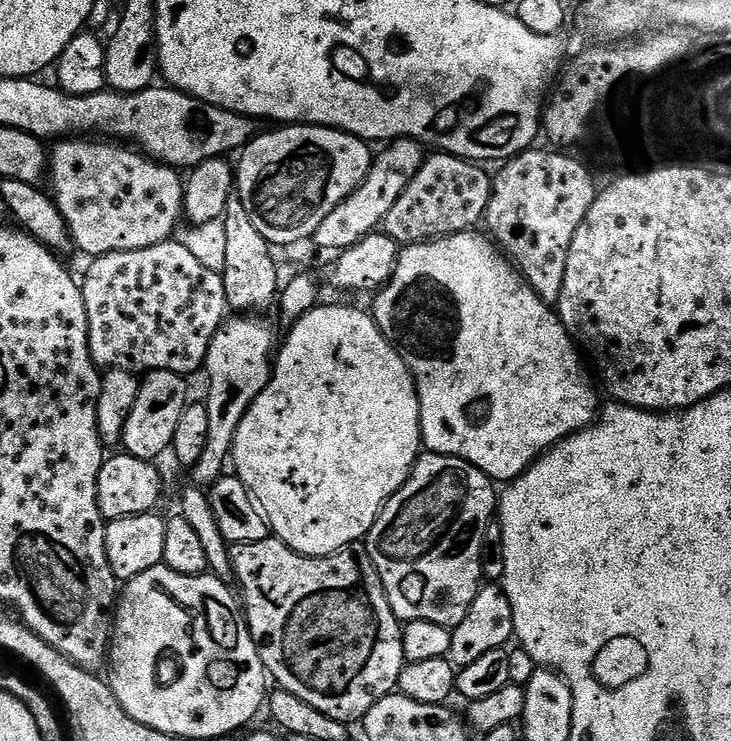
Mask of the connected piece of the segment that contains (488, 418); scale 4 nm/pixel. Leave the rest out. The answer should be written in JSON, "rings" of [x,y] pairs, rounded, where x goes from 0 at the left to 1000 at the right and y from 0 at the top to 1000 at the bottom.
{"rings":[[[642,310],[549,333],[535,375],[513,395],[514,406],[510,408],[509,416],[506,414],[506,425],[514,433],[521,451],[539,466],[550,489],[555,489],[566,510],[569,530],[575,538],[575,592],[579,603],[584,609],[598,610],[606,615],[632,618],[663,637],[676,650],[685,650],[684,648],[699,650],[709,646],[729,626],[735,615],[743,615],[763,595],[815,571],[818,545],[815,551],[815,529],[810,525],[803,505],[799,503],[800,487],[791,474],[791,466],[758,420],[756,412],[736,402],[733,393],[718,381],[705,360],[688,344],[681,343],[677,328],[666,317],[650,318],[650,316],[650,312]]]}

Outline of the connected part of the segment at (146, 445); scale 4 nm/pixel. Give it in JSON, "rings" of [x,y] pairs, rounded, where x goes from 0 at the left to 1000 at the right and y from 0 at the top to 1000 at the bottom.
{"rings":[[[227,499],[204,502],[192,513],[189,537],[183,543],[183,553],[178,553],[167,595],[168,609],[174,614],[212,622],[213,615],[234,606],[235,592],[244,580],[244,570],[260,544],[257,518],[252,513],[256,511],[248,503]]]}

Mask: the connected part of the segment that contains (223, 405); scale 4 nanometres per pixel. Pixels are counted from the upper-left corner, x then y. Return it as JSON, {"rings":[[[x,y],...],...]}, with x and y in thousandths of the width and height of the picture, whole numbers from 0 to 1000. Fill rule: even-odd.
{"rings":[[[323,424],[308,430],[289,459],[279,486],[278,501],[285,516],[279,544],[283,548],[286,584],[276,618],[265,633],[265,641],[275,648],[269,649],[279,656],[294,652],[305,641],[331,564],[353,532],[368,518],[376,466],[375,443],[369,433],[350,426],[354,425]]]}

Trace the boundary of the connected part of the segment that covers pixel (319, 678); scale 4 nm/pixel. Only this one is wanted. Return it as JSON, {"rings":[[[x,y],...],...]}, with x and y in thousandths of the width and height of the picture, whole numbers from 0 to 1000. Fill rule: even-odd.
{"rings":[[[376,726],[347,731],[346,734],[319,734],[315,744],[317,746],[317,775],[321,787],[328,787],[326,799],[331,806],[331,826],[339,838],[339,849],[345,857],[345,864],[350,869],[356,892],[361,895],[363,908],[376,922],[379,918],[383,922],[379,924],[387,933],[402,937],[402,942],[413,942],[413,947],[419,947],[419,953],[430,953],[430,958],[435,958],[458,972],[472,974],[497,973],[499,964],[506,958],[506,953],[512,953],[512,947],[535,939],[543,933],[547,911],[555,895],[553,873],[550,872],[550,861],[553,860],[550,842],[536,827],[536,819],[528,807],[528,796],[523,791],[517,769],[510,764],[502,744],[482,745],[487,742],[472,742],[458,745],[456,750],[415,750],[402,742],[397,742],[384,729]]]}

